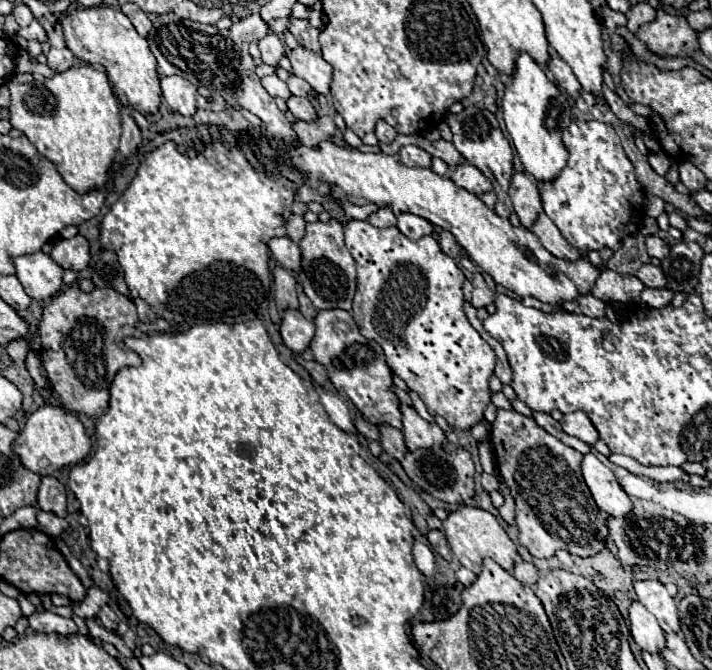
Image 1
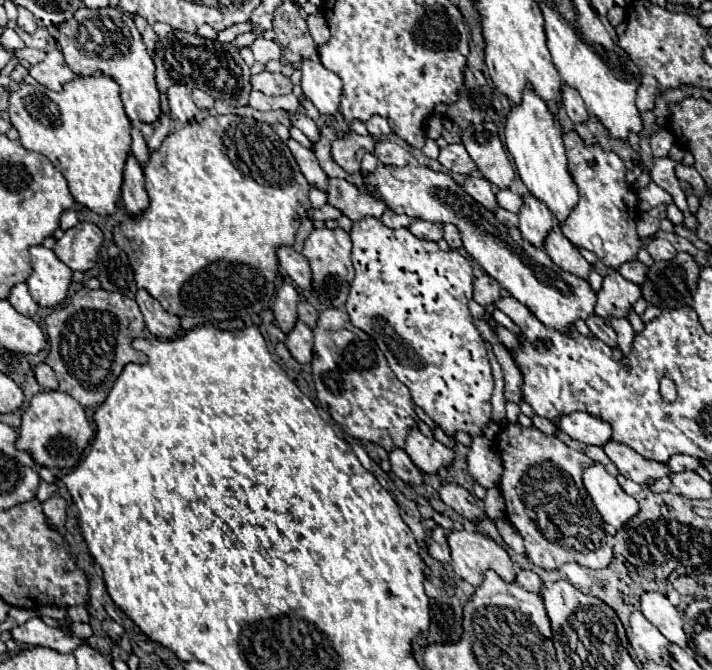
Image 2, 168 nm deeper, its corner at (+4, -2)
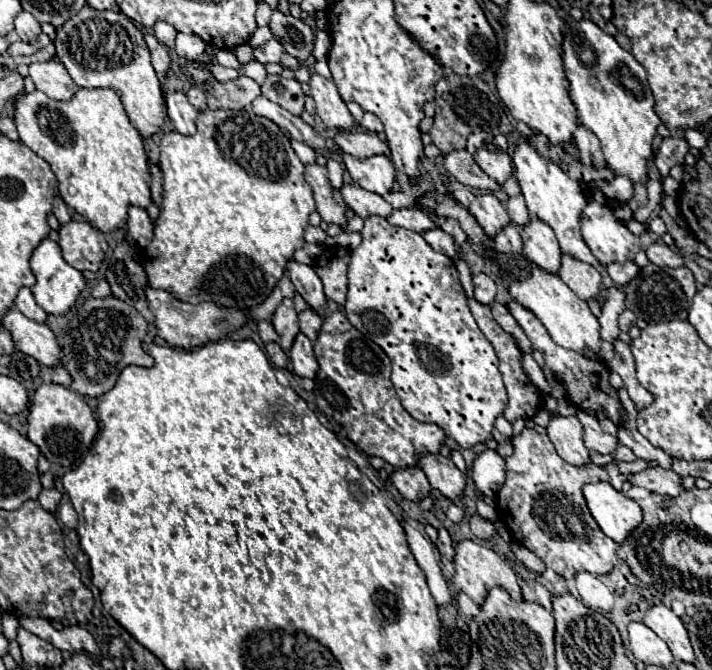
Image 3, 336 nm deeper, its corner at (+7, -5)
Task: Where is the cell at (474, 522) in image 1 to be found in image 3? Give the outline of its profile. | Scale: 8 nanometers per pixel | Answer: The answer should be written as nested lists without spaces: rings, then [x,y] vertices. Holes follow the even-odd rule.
[[[462,541],[454,549],[456,549],[456,557],[454,557],[454,565],[456,565],[454,585],[462,593],[466,593],[476,605],[484,603],[484,599],[486,599],[486,595],[488,595],[488,591],[492,587],[502,587],[504,591],[508,591],[508,595],[514,601],[522,601],[522,593],[520,593],[520,587],[516,583],[516,573],[514,573],[514,569],[510,567],[510,563],[506,559],[502,559],[492,549],[488,549],[484,545],[478,545],[474,541]]]

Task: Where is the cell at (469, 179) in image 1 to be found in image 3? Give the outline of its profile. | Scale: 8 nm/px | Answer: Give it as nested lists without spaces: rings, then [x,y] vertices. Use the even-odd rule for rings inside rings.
[[[492,193],[476,197],[470,203],[468,211],[476,217],[478,225],[484,229],[484,233],[488,237],[498,235],[498,231],[502,231],[502,227],[508,227],[512,223],[512,219],[508,217],[504,205]]]

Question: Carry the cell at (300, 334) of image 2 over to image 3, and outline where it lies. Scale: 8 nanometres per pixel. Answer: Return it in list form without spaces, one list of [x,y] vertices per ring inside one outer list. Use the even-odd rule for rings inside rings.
[[[298,333],[294,347],[290,351],[290,361],[292,361],[296,375],[314,379],[314,375],[318,371],[318,361],[316,361],[314,351],[312,351],[312,341],[304,333]]]

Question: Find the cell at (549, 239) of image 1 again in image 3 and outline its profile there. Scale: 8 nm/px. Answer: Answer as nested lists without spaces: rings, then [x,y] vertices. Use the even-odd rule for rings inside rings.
[[[562,255],[562,267],[560,267],[560,279],[584,301],[600,299],[602,293],[602,277],[600,273],[590,265],[582,263],[570,255]]]

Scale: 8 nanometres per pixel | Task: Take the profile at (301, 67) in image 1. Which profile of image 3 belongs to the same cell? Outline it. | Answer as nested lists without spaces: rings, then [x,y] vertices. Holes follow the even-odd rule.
[[[314,73],[310,77],[310,89],[312,89],[312,99],[316,101],[316,113],[322,119],[324,127],[350,129],[356,125],[354,117],[350,115],[346,103],[338,93],[338,87],[332,81]]]

